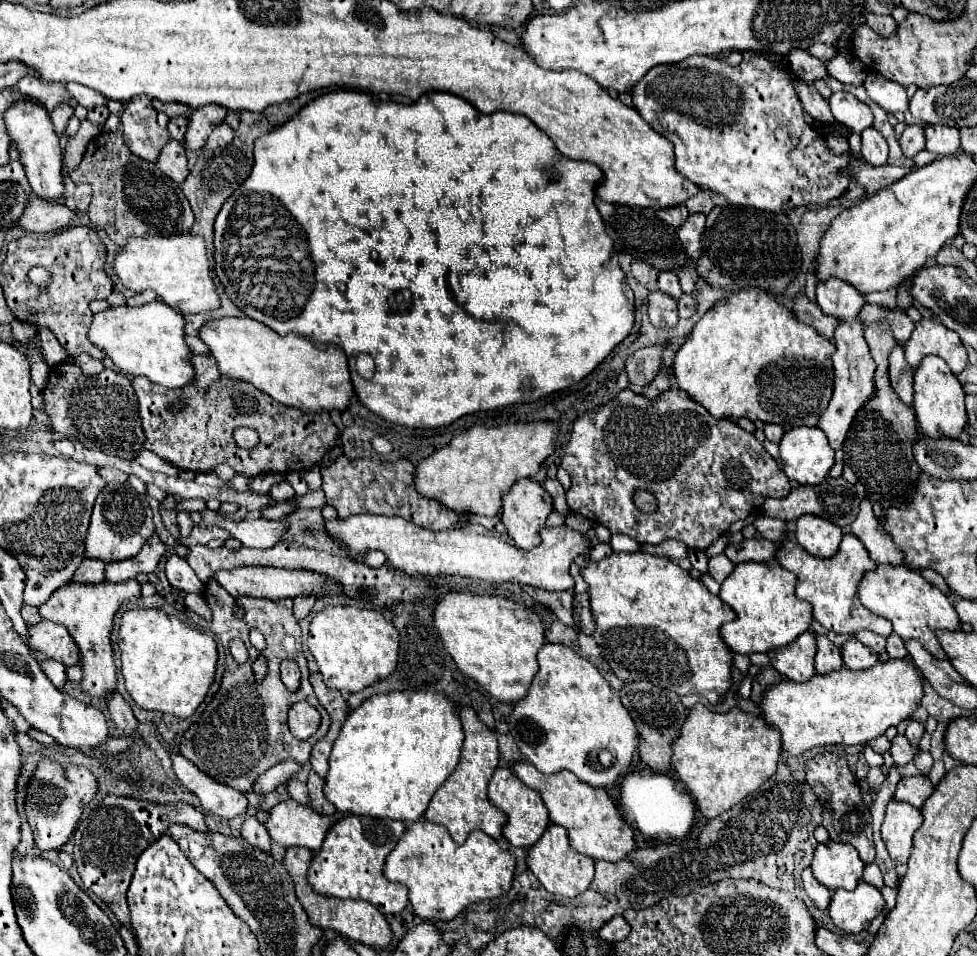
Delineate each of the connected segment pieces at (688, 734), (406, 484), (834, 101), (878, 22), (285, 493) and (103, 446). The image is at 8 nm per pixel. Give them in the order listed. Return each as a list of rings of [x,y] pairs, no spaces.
[[[696,704],[672,750],[674,770],[696,798],[698,810],[706,818],[716,818],[760,788],[776,772],[782,740],[780,730],[770,726],[762,716],[746,714],[740,708],[718,714],[710,712],[704,704]]]
[[[338,456],[330,466],[322,466],[320,472],[322,472],[322,490],[326,494],[326,504],[334,506],[340,518],[348,518],[350,512],[402,516],[402,518],[410,518],[416,526],[430,528],[430,530],[458,528],[458,522],[468,520],[466,512],[450,510],[438,504],[438,500],[420,496],[414,484],[416,466],[410,460],[382,462],[370,458],[352,460],[348,456]]]
[[[850,92],[832,94],[830,108],[832,108],[832,114],[838,122],[842,122],[844,126],[848,126],[852,132],[858,132],[858,134],[862,130],[870,128],[874,122],[872,110]]]
[[[868,12],[866,24],[880,36],[892,36],[892,32],[896,32],[896,20],[892,16],[878,16]]]
[[[282,480],[282,482],[278,482],[278,484],[274,484],[274,486],[270,488],[268,496],[270,496],[272,500],[276,500],[276,502],[282,502],[282,500],[290,500],[290,498],[294,496],[294,490],[292,490],[292,486],[290,486],[286,480]]]
[[[62,362],[50,368],[48,384],[42,390],[42,396],[52,428],[64,436],[76,436],[76,440],[80,440],[86,448],[124,460],[134,460],[144,448],[146,436],[138,414],[138,400],[126,374],[104,368],[98,376],[84,376],[80,366]]]

